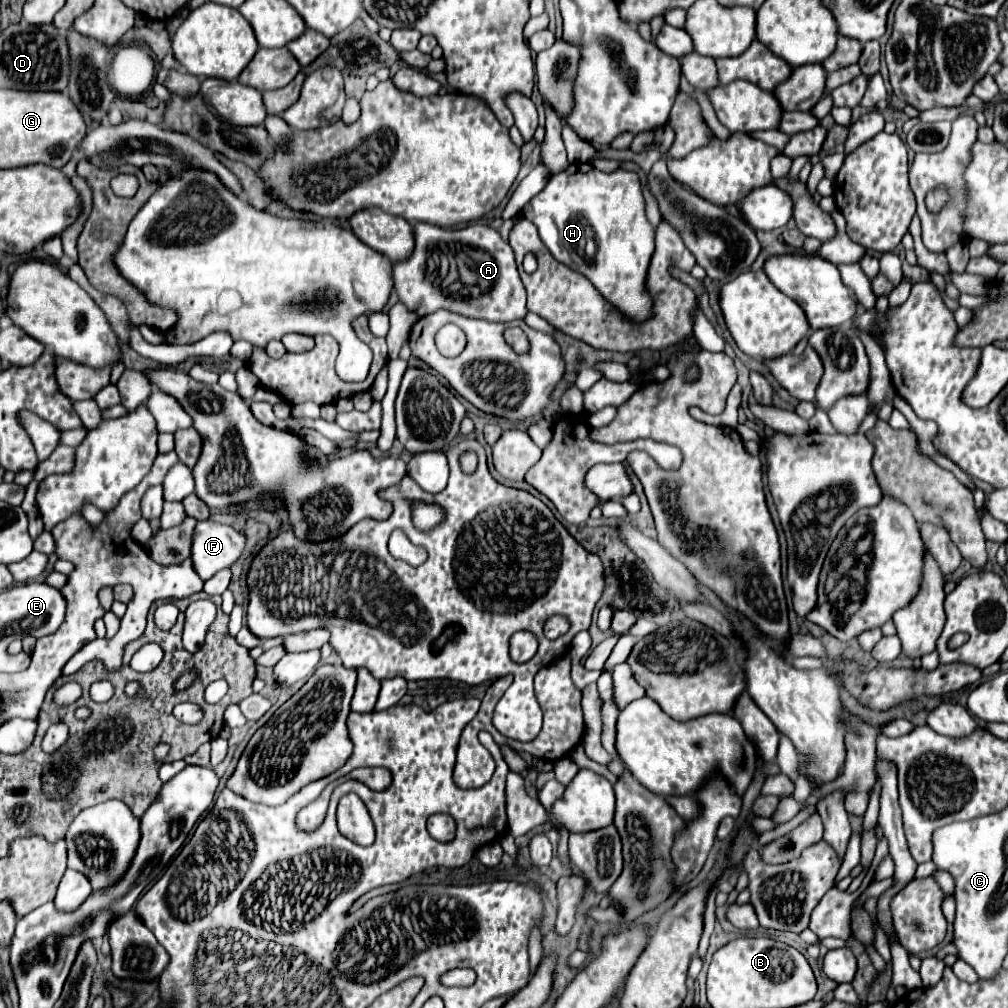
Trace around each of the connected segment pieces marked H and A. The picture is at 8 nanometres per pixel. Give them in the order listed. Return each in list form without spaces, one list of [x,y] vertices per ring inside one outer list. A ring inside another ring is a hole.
[[[569,164],[563,172],[555,174],[555,176],[549,180],[549,184],[547,184],[535,198],[531,198],[531,200],[527,202],[525,208],[523,208],[523,217],[527,218],[527,220],[531,220],[531,222],[537,226],[541,242],[549,248],[549,252],[555,256],[555,260],[559,260],[561,264],[565,264],[565,266],[573,268],[575,272],[583,274],[583,276],[597,288],[597,292],[599,292],[613,308],[617,308],[625,318],[629,318],[633,324],[641,324],[641,322],[645,322],[645,320],[651,318],[651,314],[653,314],[653,298],[651,298],[651,294],[649,294],[645,282],[647,282],[647,268],[649,268],[651,256],[653,256],[653,252],[655,252],[655,230],[651,228],[651,224],[649,224],[649,220],[647,220],[647,216],[645,216],[645,200],[643,200],[643,194],[641,194],[641,182],[639,182],[639,176],[637,176],[635,172],[627,172],[627,170],[621,170],[621,168],[615,170],[615,172],[601,172],[601,170],[593,168],[591,164]]]
[[[435,224],[413,226],[415,248],[407,260],[393,264],[393,280],[399,300],[419,316],[439,308],[489,322],[511,322],[525,318],[525,288],[515,266],[511,246],[497,230],[485,224],[471,224],[461,230],[447,230]]]

